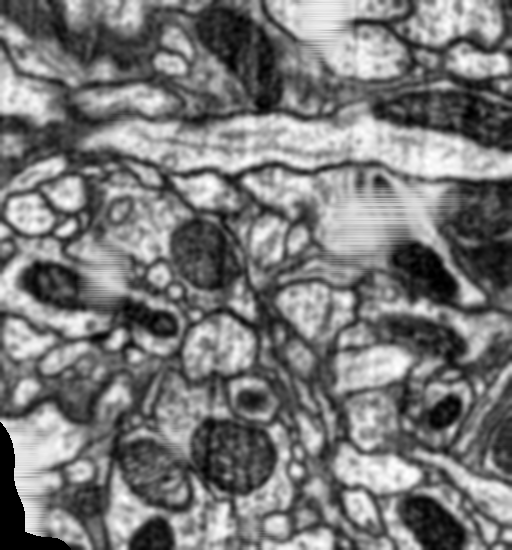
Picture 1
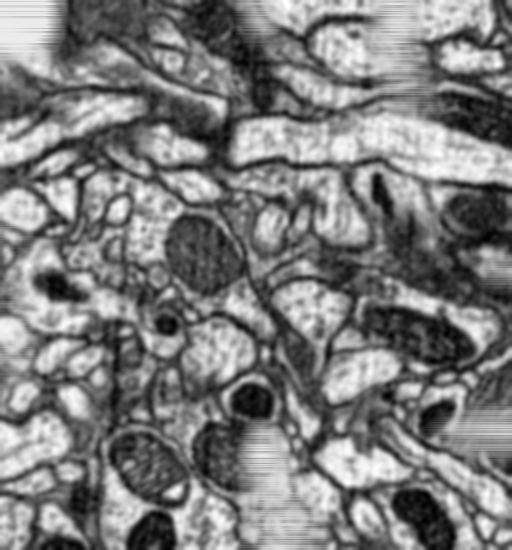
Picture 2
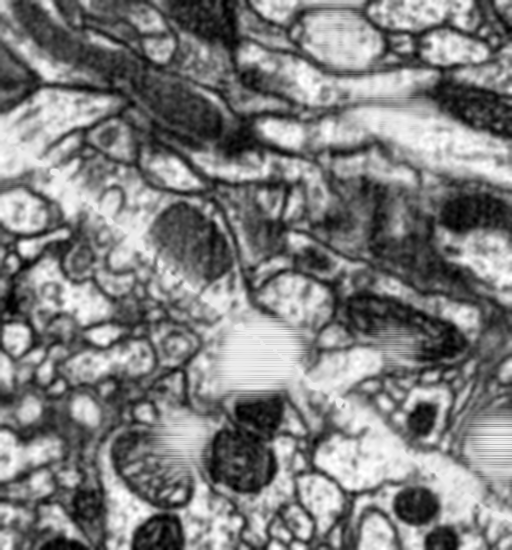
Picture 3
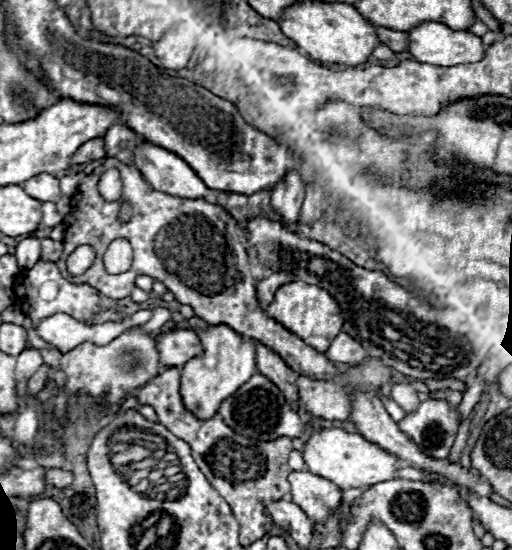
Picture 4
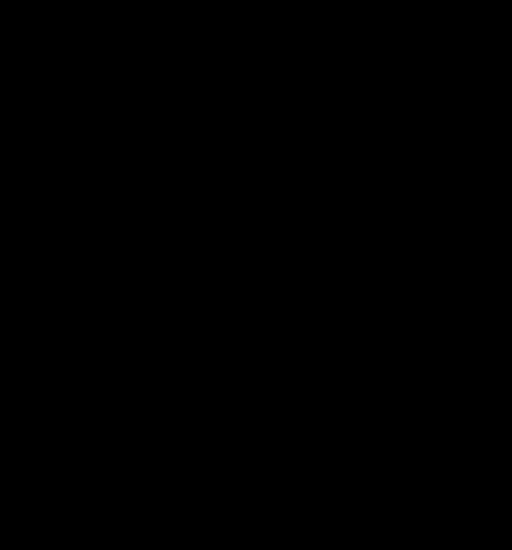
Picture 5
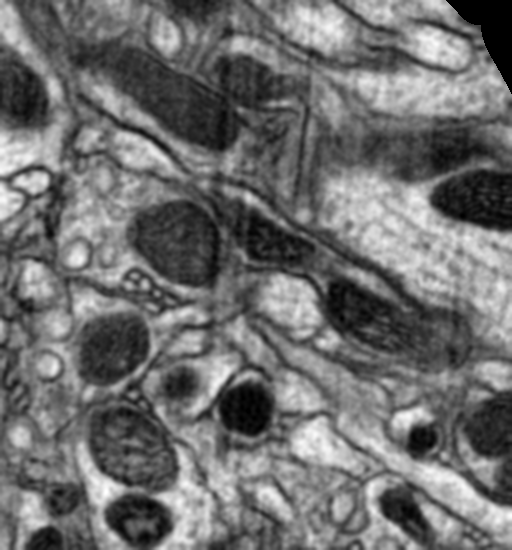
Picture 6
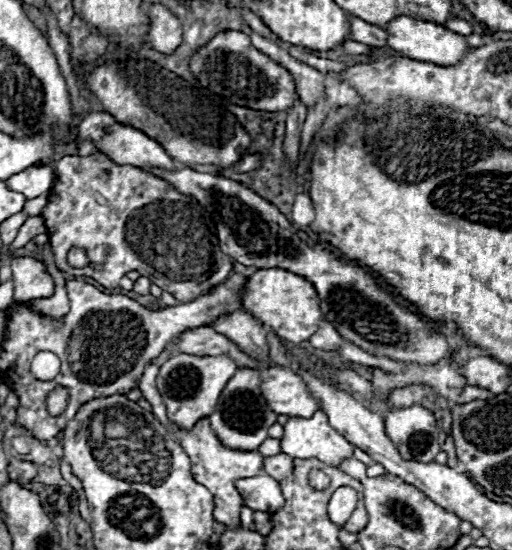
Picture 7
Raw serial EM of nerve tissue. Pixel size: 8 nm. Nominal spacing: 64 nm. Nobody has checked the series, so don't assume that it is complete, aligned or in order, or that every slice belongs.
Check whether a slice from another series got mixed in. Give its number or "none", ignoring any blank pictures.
none

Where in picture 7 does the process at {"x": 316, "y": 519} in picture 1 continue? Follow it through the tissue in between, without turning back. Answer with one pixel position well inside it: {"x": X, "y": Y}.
{"x": 260, "y": 493}

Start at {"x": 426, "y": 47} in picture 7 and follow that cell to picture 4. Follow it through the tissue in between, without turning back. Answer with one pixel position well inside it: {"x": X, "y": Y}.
{"x": 432, "y": 44}

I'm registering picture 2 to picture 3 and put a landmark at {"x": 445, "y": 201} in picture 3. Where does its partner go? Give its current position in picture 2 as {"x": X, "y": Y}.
{"x": 453, "y": 207}

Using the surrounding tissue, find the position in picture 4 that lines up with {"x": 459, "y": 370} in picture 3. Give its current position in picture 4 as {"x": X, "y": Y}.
{"x": 474, "y": 382}

